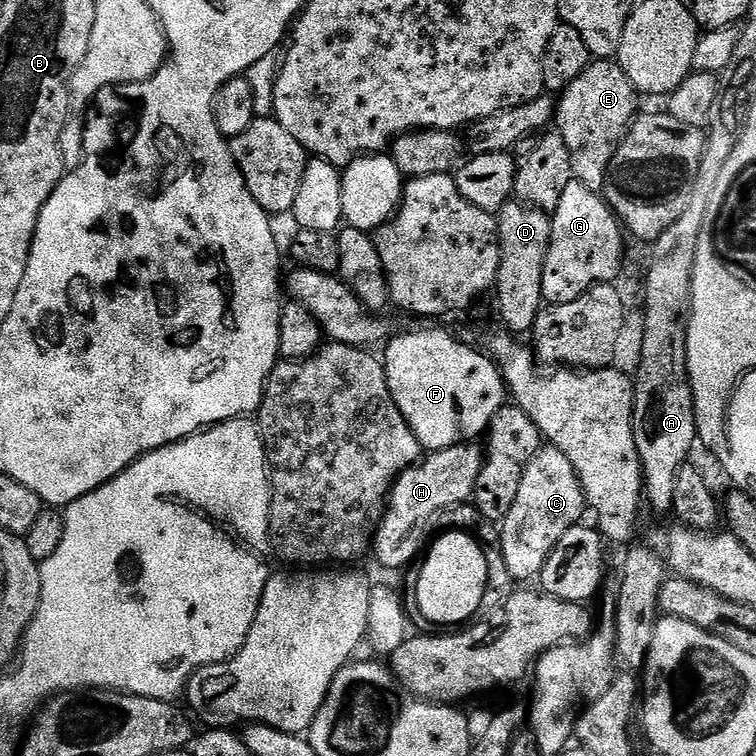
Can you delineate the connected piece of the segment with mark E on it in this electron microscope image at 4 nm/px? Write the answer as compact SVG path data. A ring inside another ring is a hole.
M612 58L593 59L592 64L586 66L586 70L582 70L582 74L578 74L578 78L574 78L574 82L570 82L570 86L566 86L564 92L559 93L556 100L554 128L566 142L566 150L570 150L574 179L592 192L600 192L608 181L608 168L612 165L614 154L638 115L636 99L638 99L637 90L630 82L630 78L626 78L626 70L622 70L619 62Z

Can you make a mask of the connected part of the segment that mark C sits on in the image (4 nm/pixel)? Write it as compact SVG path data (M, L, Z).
M544 446L519 477L510 503L508 513L503 513L504 525L500 528L504 568L516 580L535 581L546 558L550 558L554 546L558 546L558 538L583 521L580 519L586 513L584 486L570 458L562 450Z

